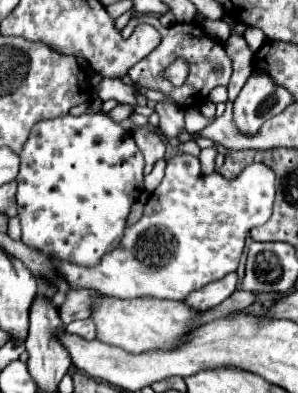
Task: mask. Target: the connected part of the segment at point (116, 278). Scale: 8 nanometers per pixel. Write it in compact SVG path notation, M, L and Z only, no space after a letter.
M180 153L168 161L166 175L162 183L150 195L142 219L132 227L126 227L126 233L120 245L106 253L102 261L94 267L72 265L68 261L52 259L58 265L58 273L66 277L66 285L70 289L94 289L102 295L120 297L120 299L134 299L134 297L158 297L158 299L174 299L182 301L188 297L190 291L202 289L204 285L226 277L238 269L240 255L244 251L246 233L260 223L266 223L272 215L272 201L274 201L274 171L264 163L248 165L236 179L228 181L218 171L210 175L202 175L198 157Z

